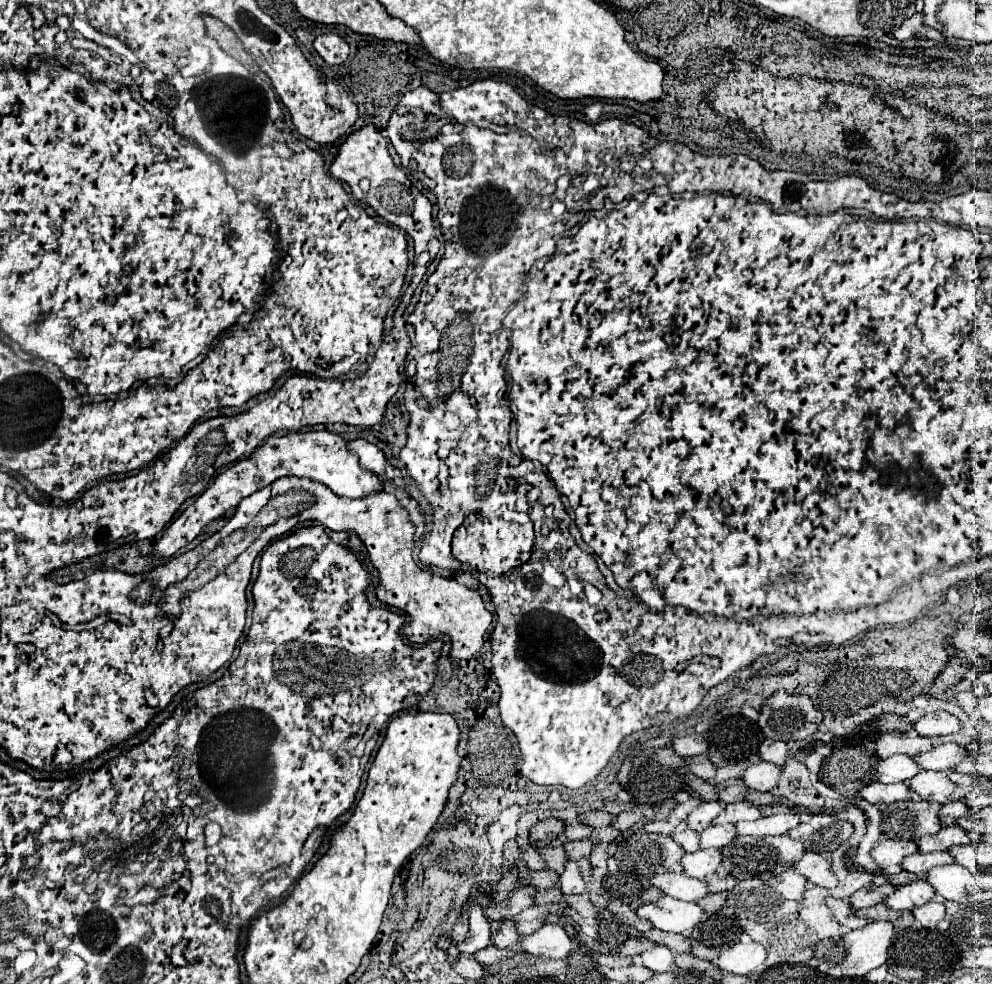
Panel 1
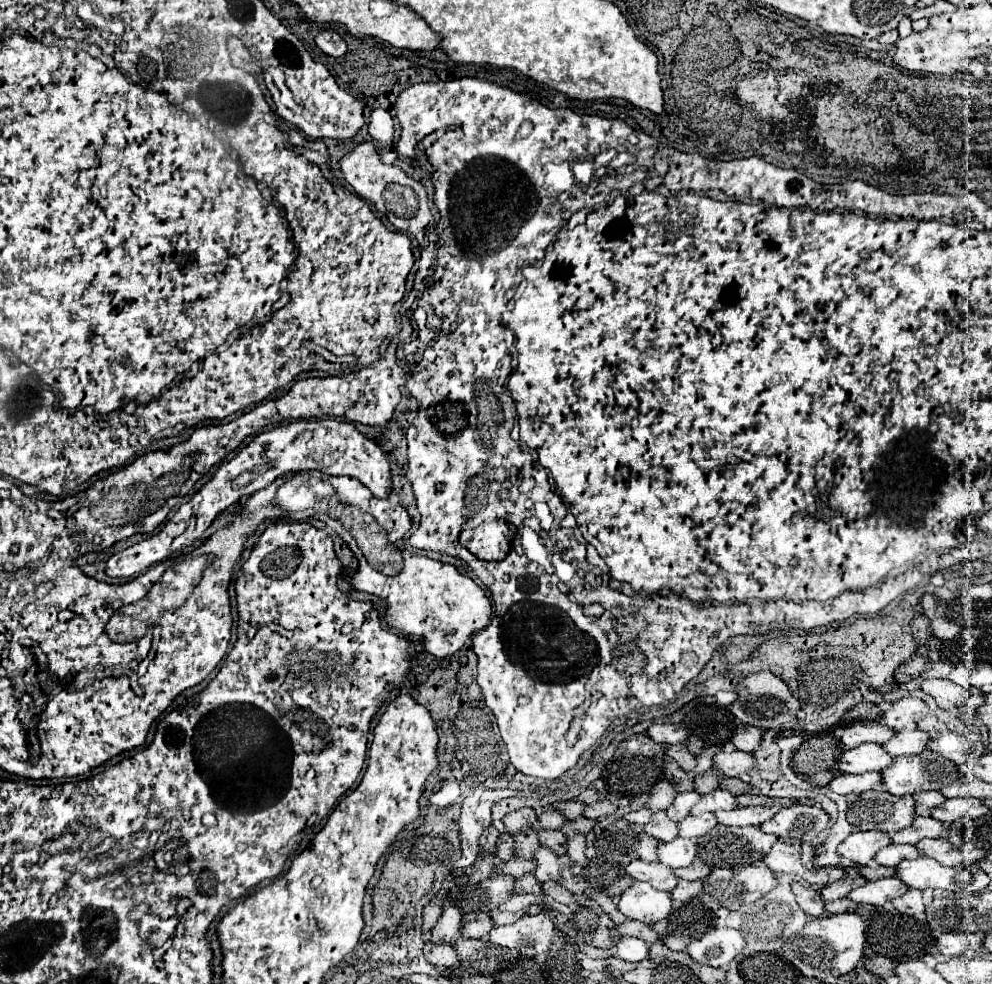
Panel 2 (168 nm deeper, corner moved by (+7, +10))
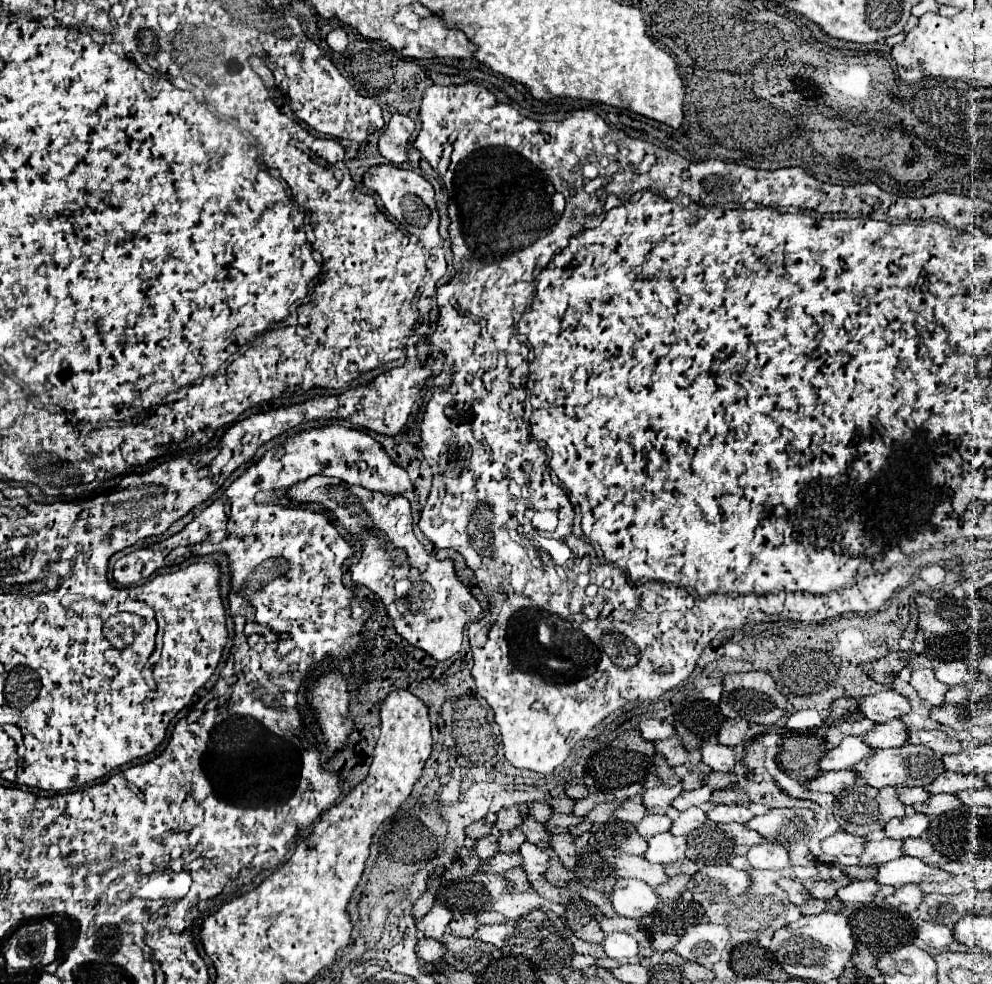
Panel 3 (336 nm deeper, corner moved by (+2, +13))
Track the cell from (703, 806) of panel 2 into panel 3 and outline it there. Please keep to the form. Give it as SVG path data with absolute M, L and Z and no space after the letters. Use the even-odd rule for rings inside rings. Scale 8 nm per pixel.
M702 786L698 790L686 790L682 792L676 802L674 802L674 808L676 810L688 810L690 806L700 806L700 804L708 804L712 800L712 794L714 790L710 786Z

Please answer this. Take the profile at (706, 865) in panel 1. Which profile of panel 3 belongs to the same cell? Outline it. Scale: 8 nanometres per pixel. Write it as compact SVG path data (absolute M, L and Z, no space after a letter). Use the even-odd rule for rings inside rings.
M664 832L648 840L648 852L644 854L644 858L656 864L678 862L686 856L686 844L686 836L674 836L670 832Z

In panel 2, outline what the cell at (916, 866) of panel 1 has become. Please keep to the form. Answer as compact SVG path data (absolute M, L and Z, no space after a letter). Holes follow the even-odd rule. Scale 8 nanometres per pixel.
M887 845L885 849L881 849L877 855L875 855L875 861L883 867L897 867L899 861L903 859L915 859L919 857L919 849L915 845Z

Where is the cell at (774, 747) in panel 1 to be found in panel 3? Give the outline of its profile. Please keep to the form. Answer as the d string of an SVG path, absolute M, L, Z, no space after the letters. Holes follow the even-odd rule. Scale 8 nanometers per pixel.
M734 718L724 722L720 734L718 734L718 742L726 744L726 746L738 746L748 732L748 722L744 718Z

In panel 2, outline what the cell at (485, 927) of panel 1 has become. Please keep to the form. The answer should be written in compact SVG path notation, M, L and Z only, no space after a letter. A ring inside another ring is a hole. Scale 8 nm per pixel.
M445 901L441 919L431 927L431 941L451 945L457 937L461 937L459 925L461 925L461 911L451 901Z

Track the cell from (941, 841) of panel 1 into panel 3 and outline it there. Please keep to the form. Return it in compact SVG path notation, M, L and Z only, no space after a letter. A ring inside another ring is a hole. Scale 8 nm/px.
M908 814L902 820L892 820L886 824L884 832L888 838L922 838L926 836L930 826L930 818L926 814Z

